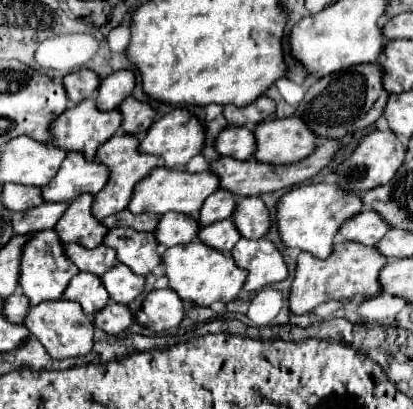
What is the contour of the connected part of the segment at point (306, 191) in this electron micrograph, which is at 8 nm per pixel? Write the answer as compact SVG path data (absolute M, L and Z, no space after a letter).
M313 183L313 185L295 185L291 191L279 197L277 201L277 231L287 249L301 249L313 257L325 259L333 249L333 237L337 235L343 221L351 219L361 211L363 203L359 195L337 189L337 185Z

